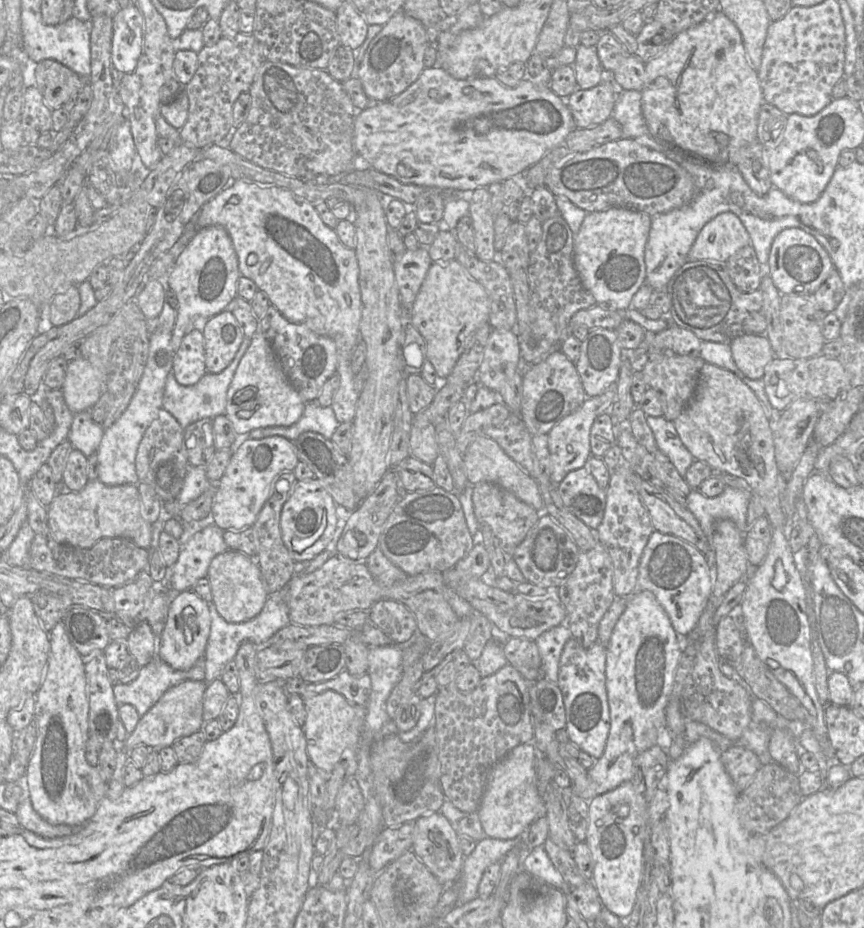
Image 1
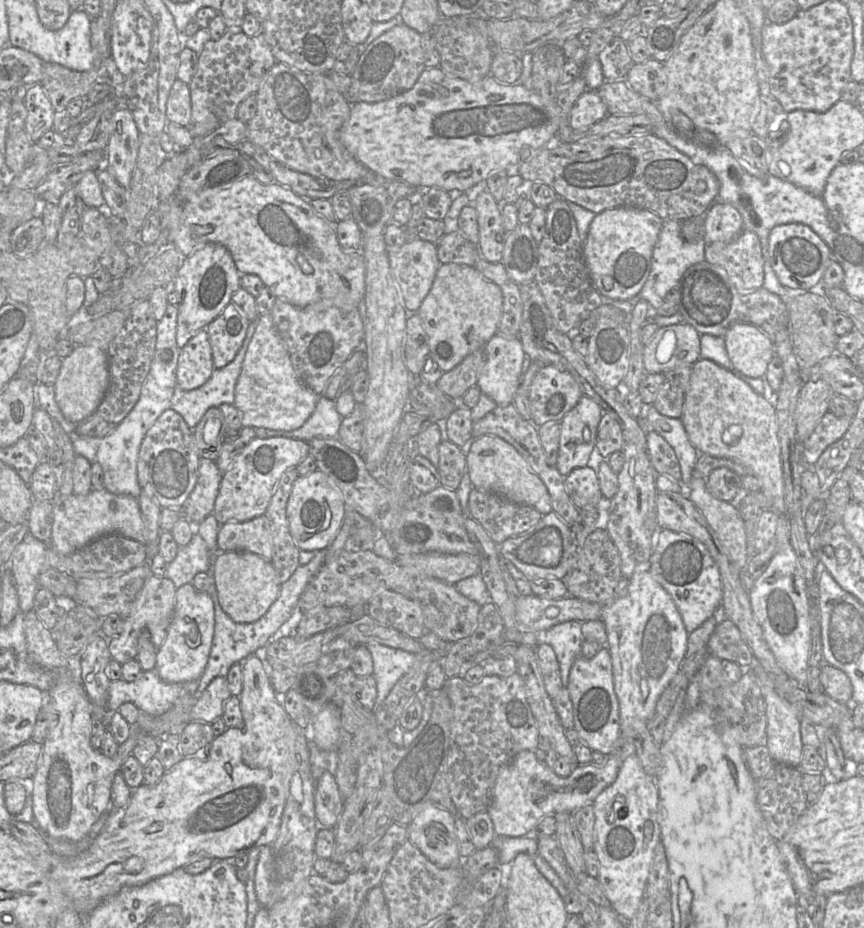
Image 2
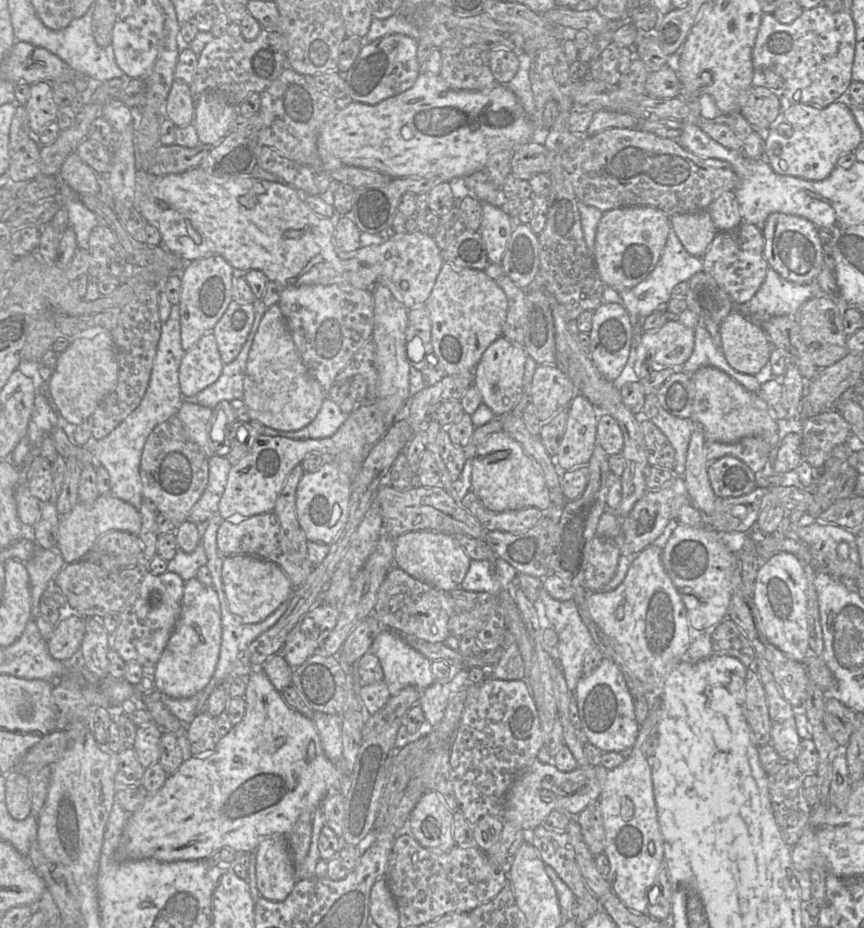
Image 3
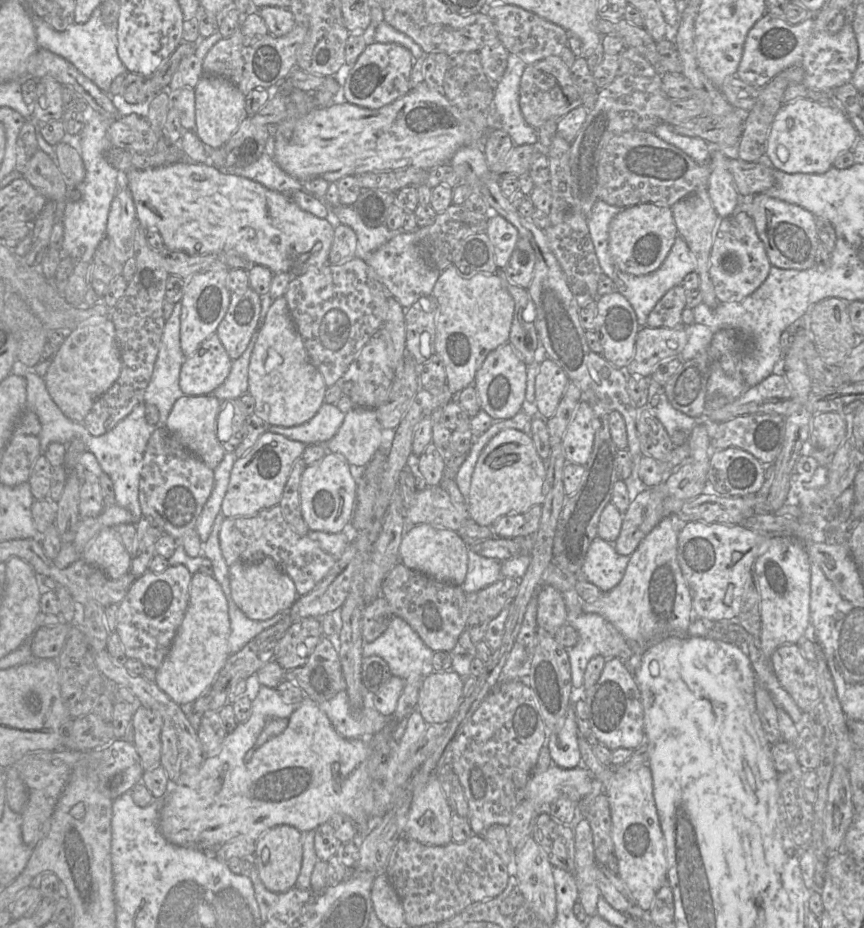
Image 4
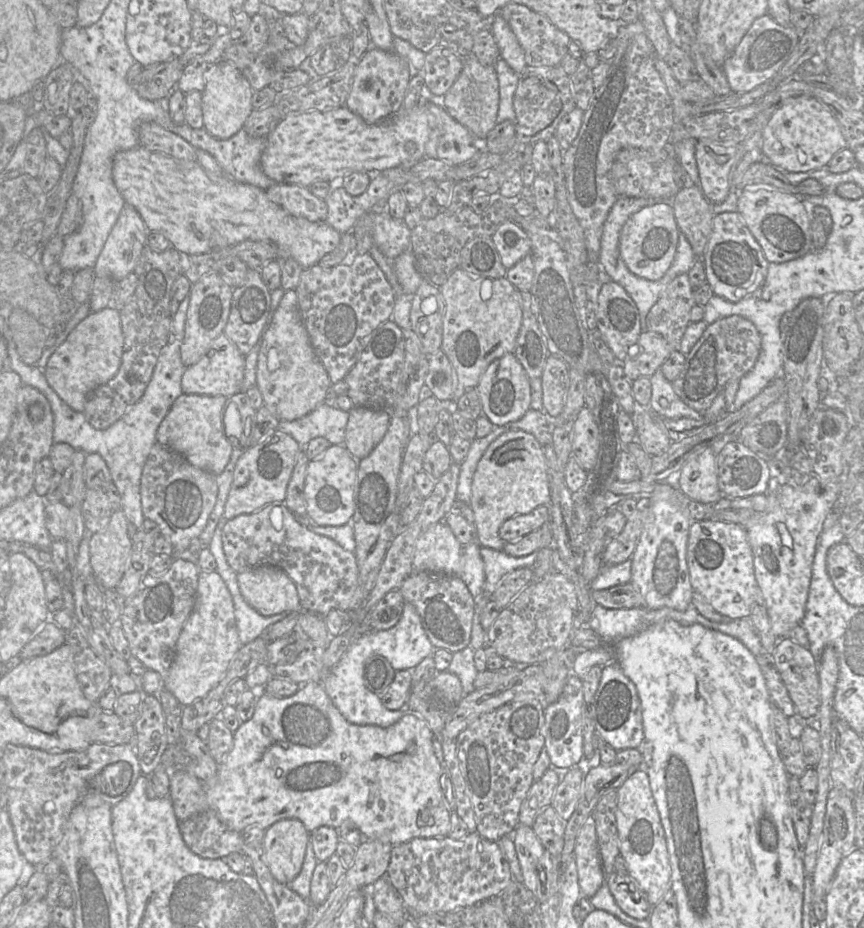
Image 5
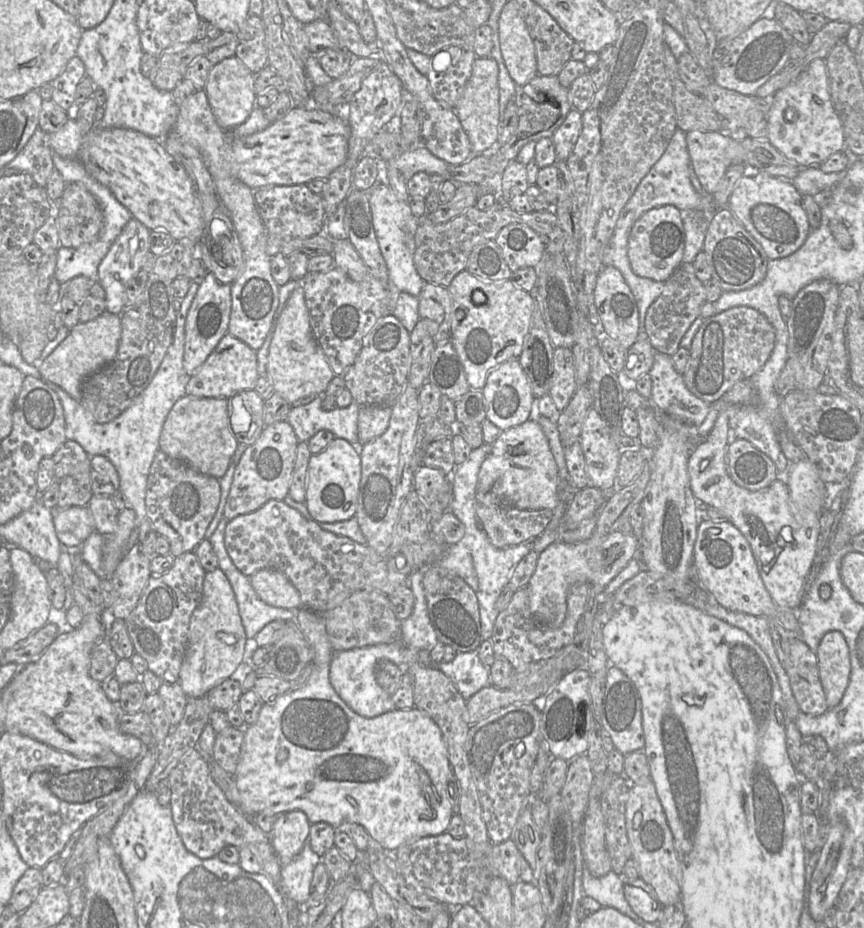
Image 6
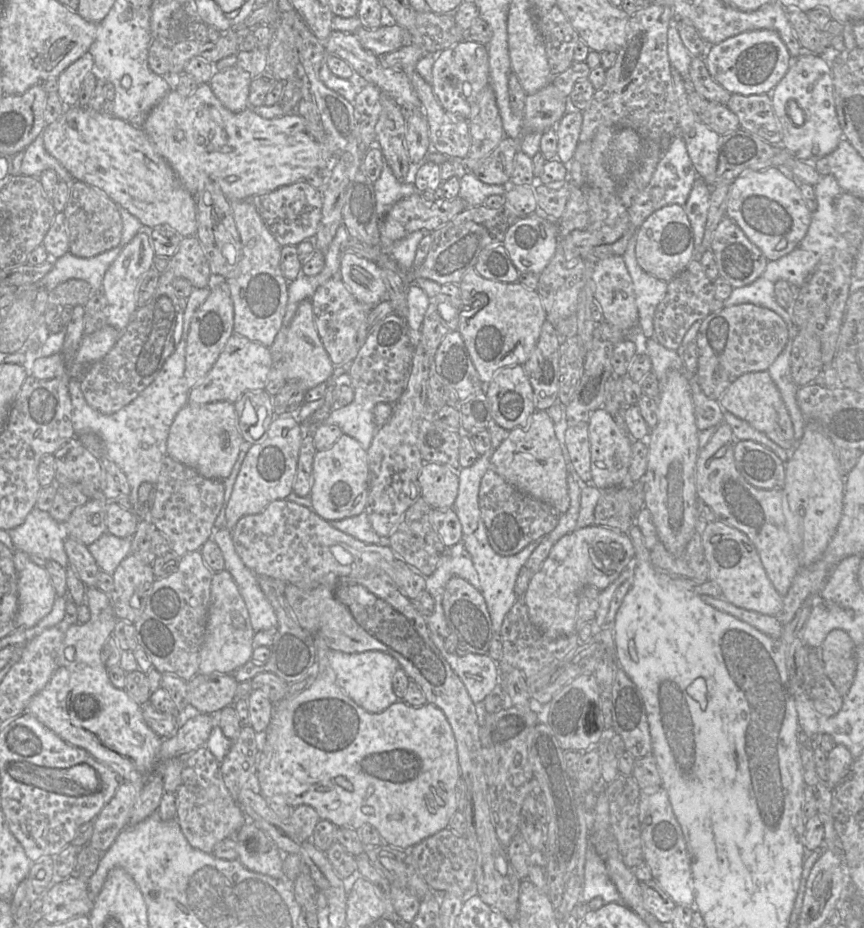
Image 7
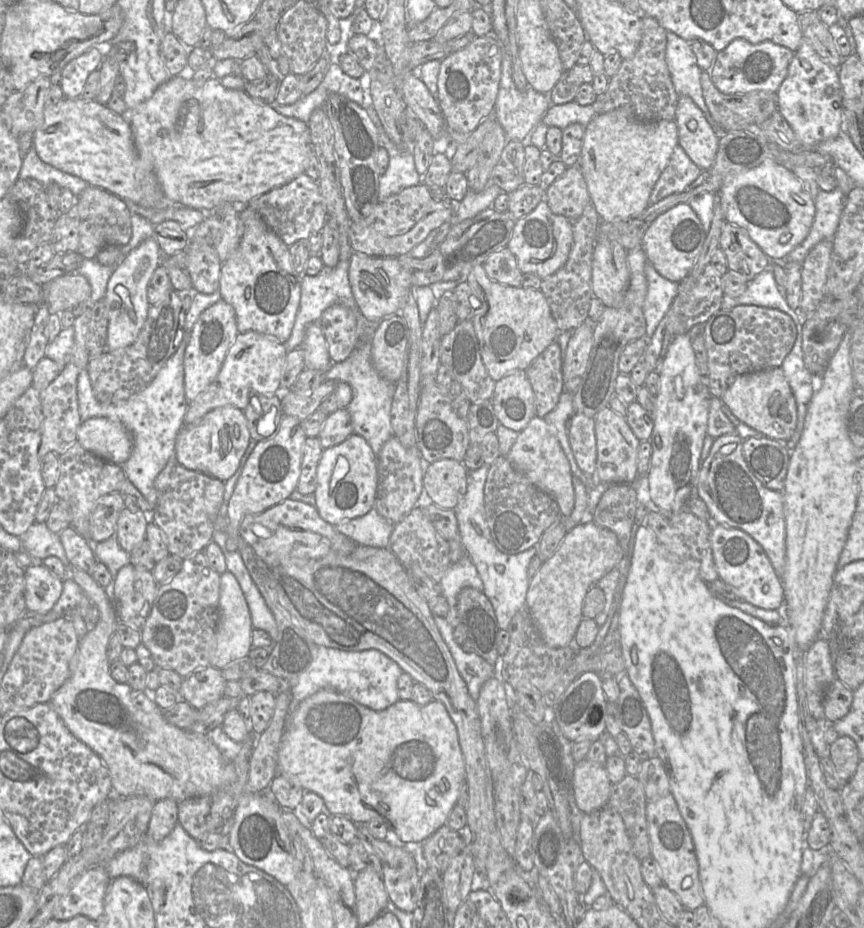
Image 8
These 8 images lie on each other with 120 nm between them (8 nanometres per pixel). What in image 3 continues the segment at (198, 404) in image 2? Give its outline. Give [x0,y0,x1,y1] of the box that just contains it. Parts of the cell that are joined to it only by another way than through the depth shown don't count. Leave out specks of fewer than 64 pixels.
[183,298,267,409]

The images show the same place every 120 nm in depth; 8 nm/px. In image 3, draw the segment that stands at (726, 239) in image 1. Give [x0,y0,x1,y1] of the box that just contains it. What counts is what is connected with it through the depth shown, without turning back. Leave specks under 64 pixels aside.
[707,191,743,232]

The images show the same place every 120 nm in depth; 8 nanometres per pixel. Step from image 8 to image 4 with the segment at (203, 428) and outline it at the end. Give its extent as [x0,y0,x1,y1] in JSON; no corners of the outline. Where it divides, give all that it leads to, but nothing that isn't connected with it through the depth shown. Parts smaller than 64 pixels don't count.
[165,395,226,470]

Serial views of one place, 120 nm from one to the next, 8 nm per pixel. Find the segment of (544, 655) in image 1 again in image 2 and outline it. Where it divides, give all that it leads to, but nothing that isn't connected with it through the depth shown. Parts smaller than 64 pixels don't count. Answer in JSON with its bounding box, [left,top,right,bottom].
[540,621,585,688]

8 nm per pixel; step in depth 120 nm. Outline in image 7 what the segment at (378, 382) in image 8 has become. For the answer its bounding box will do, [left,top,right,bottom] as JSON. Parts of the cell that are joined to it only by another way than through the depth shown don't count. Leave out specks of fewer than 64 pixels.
[321,388,378,451]

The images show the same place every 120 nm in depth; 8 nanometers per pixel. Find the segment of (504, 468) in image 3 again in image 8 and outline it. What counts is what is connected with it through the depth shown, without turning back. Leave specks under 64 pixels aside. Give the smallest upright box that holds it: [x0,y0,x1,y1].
[506,415,575,517]

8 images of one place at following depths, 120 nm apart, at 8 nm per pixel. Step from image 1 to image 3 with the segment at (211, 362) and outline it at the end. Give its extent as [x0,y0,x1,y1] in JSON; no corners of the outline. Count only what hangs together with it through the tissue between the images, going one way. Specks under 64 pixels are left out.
[212,300,255,364]

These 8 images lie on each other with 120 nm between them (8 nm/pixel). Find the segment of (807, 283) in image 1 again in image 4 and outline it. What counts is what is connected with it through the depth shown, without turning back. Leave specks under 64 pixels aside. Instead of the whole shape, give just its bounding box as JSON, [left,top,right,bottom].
[740,193,820,270]

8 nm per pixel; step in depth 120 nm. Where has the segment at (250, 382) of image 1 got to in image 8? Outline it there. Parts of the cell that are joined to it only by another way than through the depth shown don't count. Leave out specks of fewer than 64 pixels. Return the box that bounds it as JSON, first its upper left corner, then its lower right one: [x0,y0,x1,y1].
[301,322,332,372]

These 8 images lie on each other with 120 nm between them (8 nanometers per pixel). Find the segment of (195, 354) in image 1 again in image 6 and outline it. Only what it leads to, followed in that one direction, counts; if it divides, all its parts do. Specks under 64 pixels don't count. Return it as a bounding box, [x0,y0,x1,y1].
[186,332,258,398]

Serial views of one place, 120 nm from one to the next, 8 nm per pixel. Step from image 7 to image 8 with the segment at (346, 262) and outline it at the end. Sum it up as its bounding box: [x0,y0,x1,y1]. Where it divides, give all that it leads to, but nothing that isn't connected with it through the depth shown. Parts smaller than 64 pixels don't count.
[348,252,412,324]

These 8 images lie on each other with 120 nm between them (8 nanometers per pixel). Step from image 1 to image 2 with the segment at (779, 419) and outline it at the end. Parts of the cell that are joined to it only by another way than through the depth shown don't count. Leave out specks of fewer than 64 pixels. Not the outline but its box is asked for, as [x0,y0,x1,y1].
[796,378,835,444]

